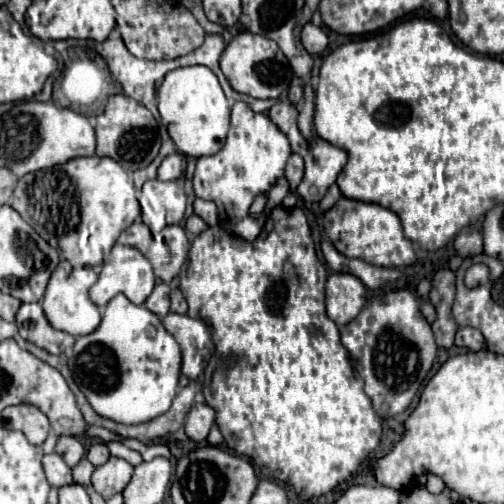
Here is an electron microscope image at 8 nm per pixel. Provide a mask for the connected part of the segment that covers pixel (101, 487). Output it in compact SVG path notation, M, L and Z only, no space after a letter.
M112 456L106 464L102 464L94 470L92 486L100 496L104 496L108 500L114 494L120 494L128 486L128 482L132 478L132 472L134 472L132 464Z

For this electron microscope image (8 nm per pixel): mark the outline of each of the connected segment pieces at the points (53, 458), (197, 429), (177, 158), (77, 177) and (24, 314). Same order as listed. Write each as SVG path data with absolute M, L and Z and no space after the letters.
M46 454L42 464L44 464L44 472L50 486L62 488L62 486L72 484L72 468L64 462L60 454Z
M194 404L186 416L186 434L188 438L192 438L194 442L206 440L212 424L214 424L216 412L214 408L210 408L208 404Z
M180 152L170 154L158 168L158 180L178 180L186 170L186 156Z
M74 158L66 164L26 174L18 180L12 208L28 222L52 248L62 252L72 266L88 268L102 264L120 232L140 216L136 188L126 170L108 158Z
M22 304L16 314L20 336L50 354L62 354L74 346L74 336L50 326L40 304Z

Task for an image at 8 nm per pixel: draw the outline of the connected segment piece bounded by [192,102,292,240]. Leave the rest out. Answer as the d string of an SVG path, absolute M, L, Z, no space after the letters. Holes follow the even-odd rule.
M236 102L232 106L230 132L222 150L212 156L198 158L192 178L194 192L198 198L212 200L218 206L218 218L224 230L238 234L244 240L256 240L268 212L288 194L288 180L284 172L290 156L290 142L286 134L270 120L270 116L266 112L254 112L246 102ZM256 194L266 194L268 202L258 218L250 218L250 204L254 202Z

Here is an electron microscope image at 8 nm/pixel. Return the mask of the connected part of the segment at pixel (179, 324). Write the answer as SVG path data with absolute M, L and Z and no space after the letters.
M172 312L162 320L162 324L182 348L182 374L186 374L190 380L196 380L214 352L208 326L202 320Z

